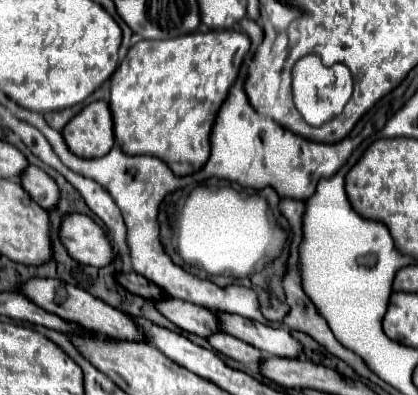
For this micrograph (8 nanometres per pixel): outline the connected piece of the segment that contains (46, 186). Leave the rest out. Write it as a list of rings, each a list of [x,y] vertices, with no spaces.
[[[30,165],[26,173],[20,179],[22,187],[30,193],[30,197],[44,209],[52,211],[58,207],[60,201],[60,189],[52,177],[48,177],[42,169]]]

